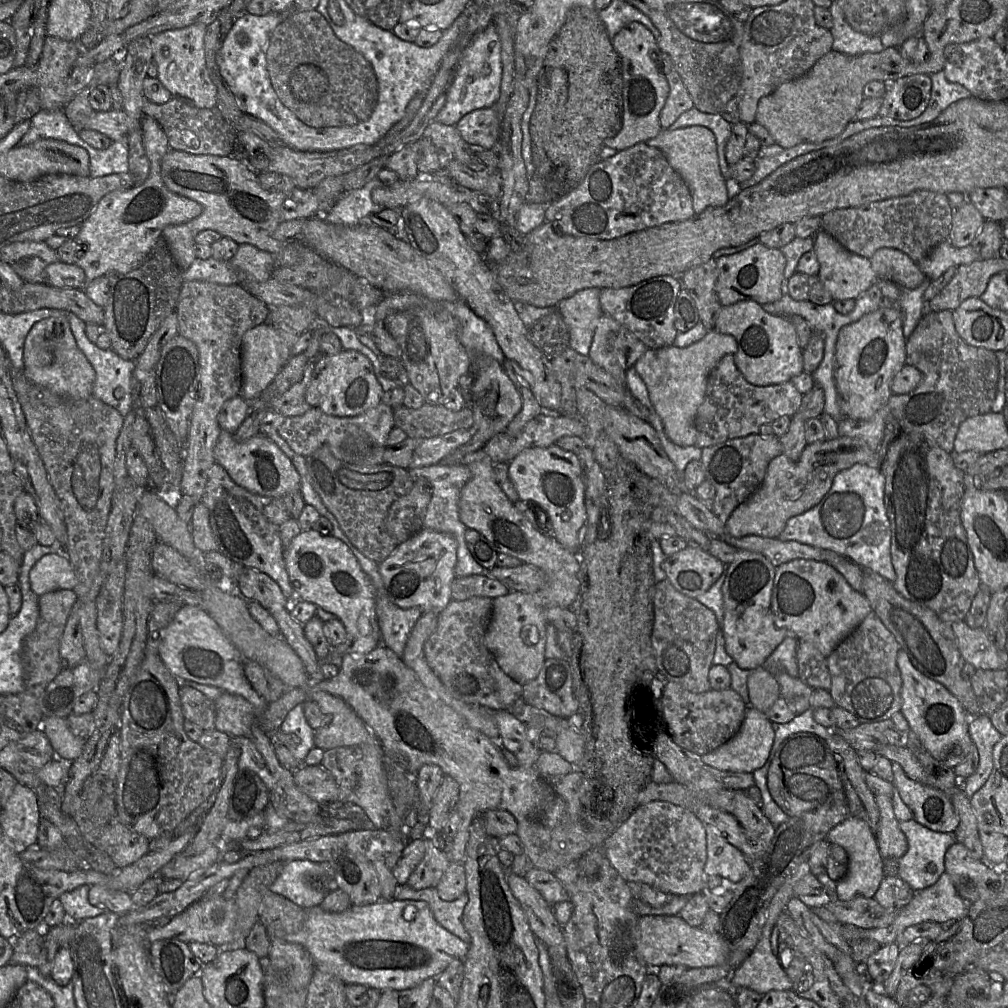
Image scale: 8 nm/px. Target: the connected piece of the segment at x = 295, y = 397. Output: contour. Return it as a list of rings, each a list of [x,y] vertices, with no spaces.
[[[309,362],[304,368],[301,381],[292,385],[286,392],[270,402],[268,408],[284,417],[299,416],[311,408],[305,400],[305,392],[311,380],[314,364]]]

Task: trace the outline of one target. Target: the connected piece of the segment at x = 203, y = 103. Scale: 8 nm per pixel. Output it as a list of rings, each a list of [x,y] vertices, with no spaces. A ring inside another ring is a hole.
[[[192,24],[172,29],[151,37],[152,61],[157,65],[157,79],[172,98],[196,108],[215,108],[218,90],[210,78],[205,58],[204,37],[206,25]]]

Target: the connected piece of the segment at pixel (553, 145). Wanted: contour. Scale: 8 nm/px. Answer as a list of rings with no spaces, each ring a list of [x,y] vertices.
[[[575,7],[550,43],[544,65],[538,77],[535,109],[531,115],[531,137],[534,175],[541,180],[549,201],[560,198],[578,186],[589,169],[600,161],[604,141],[614,137],[622,128],[622,67],[599,11],[588,7]]]

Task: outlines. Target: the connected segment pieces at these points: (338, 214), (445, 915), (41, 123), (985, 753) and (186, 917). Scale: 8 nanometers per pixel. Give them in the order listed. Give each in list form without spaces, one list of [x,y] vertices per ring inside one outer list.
[[[374,178],[362,188],[345,193],[332,209],[324,215],[324,220],[338,226],[357,226],[364,223],[371,215],[385,208],[375,204],[371,198],[372,191],[384,186]]]
[[[407,885],[397,886],[393,896],[394,900],[423,901],[430,907],[436,921],[451,934],[470,944],[471,937],[462,924],[462,915],[468,902],[466,893],[454,901],[440,899],[436,888],[415,890]]]
[[[44,110],[32,117],[27,133],[15,147],[23,147],[39,139],[54,139],[78,146],[86,151],[78,132],[71,126],[63,110]]]
[[[979,714],[969,720],[969,734],[977,747],[979,763],[975,772],[965,780],[960,780],[959,786],[971,797],[987,781],[993,769],[993,748],[1002,734],[993,726],[990,717]]]
[[[223,895],[218,897],[203,896],[184,911],[173,916],[165,927],[149,927],[147,936],[150,942],[162,939],[177,939],[186,944],[198,942],[221,947],[232,940],[236,918],[237,909],[234,899],[227,899]]]

